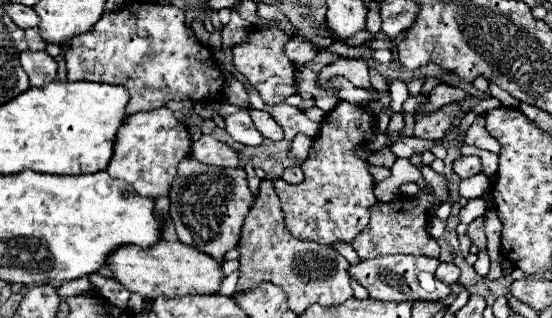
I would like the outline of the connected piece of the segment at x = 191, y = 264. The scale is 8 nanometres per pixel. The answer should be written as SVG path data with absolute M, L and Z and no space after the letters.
M161 240L161 244L155 244L151 250L143 250L137 246L123 248L121 252L117 252L117 256L113 256L113 264L109 264L109 270L129 292L137 292L145 300L155 300L157 296L175 298L187 294L217 294L225 278L221 264L215 258L199 252L193 246L167 240Z

